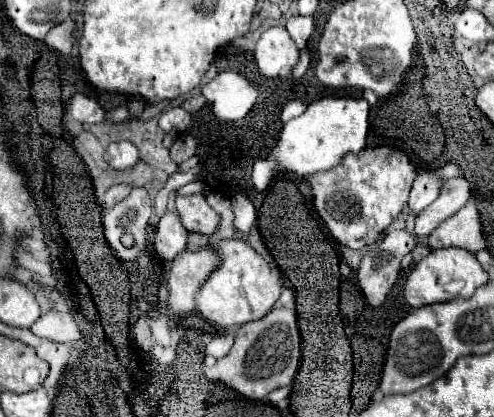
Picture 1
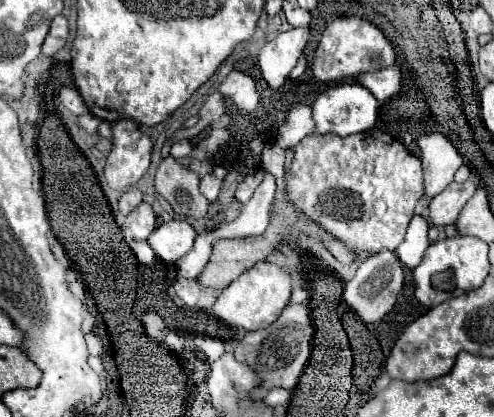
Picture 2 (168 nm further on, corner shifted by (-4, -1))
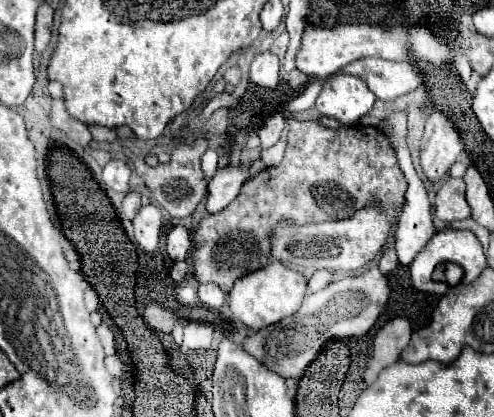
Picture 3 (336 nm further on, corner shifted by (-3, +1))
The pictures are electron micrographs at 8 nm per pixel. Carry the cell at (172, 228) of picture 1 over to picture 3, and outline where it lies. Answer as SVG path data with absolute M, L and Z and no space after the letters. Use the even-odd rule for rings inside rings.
M175 226L171 228L171 232L167 234L167 254L171 260L185 260L187 252L189 252L189 230L183 226Z

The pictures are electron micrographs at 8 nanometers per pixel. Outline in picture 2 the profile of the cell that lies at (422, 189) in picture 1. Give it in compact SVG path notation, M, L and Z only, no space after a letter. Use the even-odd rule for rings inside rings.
M442 134L420 136L418 146L422 150L424 196L432 198L454 180L456 170L462 166L462 156Z

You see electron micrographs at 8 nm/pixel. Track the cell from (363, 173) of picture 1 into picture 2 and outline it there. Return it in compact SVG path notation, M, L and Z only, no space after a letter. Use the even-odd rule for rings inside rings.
M378 128L346 138L334 134L306 136L298 146L294 146L292 152L292 162L288 166L288 194L294 204L298 204L316 224L356 252L374 254L388 248L398 248L414 214L414 206L424 194L422 162L416 156Z

